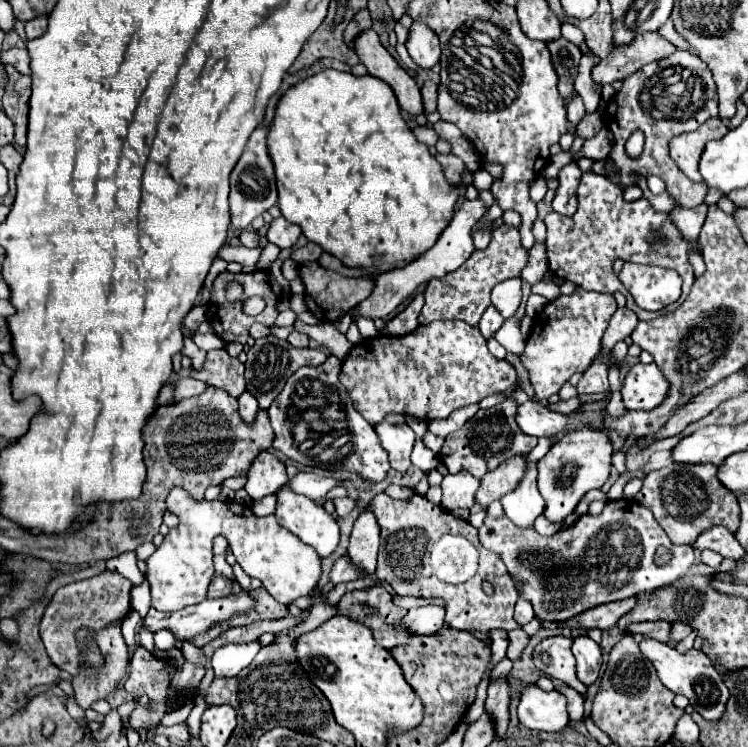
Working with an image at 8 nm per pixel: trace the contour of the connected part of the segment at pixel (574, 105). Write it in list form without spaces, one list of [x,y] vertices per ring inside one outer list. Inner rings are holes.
[[[577,95],[573,101],[569,101],[567,113],[569,113],[571,125],[579,125],[579,121],[585,117],[585,107],[583,107],[583,101],[581,101],[579,95]]]

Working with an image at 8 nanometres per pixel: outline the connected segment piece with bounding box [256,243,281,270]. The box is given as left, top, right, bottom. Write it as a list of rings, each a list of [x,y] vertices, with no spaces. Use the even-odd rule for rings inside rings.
[[[268,243],[263,249],[261,257],[257,262],[257,269],[265,270],[278,258],[281,249],[272,243]]]

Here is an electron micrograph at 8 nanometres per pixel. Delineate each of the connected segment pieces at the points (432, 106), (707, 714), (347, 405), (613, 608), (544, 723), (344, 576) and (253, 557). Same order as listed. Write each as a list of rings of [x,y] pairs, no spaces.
[[[425,81],[425,85],[421,87],[421,95],[423,95],[425,115],[433,113],[437,109],[437,85],[433,81]]]
[[[643,639],[639,643],[641,653],[653,663],[653,667],[657,669],[657,675],[661,679],[661,683],[671,689],[677,695],[685,695],[689,697],[689,703],[693,705],[693,709],[703,715],[705,719],[717,719],[721,717],[729,691],[723,685],[715,665],[711,663],[709,657],[705,657],[705,653],[701,649],[689,649],[685,653],[679,653],[675,647],[669,647],[667,643],[655,641],[655,639]]]
[[[329,355],[325,363],[317,365],[317,367],[299,367],[285,383],[283,391],[279,393],[279,397],[271,403],[269,417],[271,417],[271,427],[275,433],[275,441],[273,447],[277,451],[281,451],[283,455],[287,455],[289,459],[293,459],[299,465],[309,465],[309,467],[323,467],[323,469],[333,469],[333,471],[355,471],[361,477],[365,477],[367,481],[381,481],[389,467],[387,461],[387,451],[381,447],[379,435],[375,431],[373,425],[369,425],[361,413],[353,407],[345,387],[341,385],[337,373],[341,371],[341,359],[337,359],[335,355]]]
[[[637,597],[633,599],[623,599],[623,601],[613,601],[607,605],[597,605],[595,609],[589,609],[587,613],[581,613],[575,619],[567,621],[567,627],[577,629],[579,625],[583,625],[585,629],[591,627],[599,627],[599,629],[609,629],[613,625],[617,625],[617,621],[629,613],[633,607],[637,605]]]
[[[535,683],[521,689],[519,695],[519,721],[527,729],[561,731],[567,723],[567,699],[559,691],[543,691]]]
[[[341,557],[333,563],[333,567],[329,571],[329,581],[333,585],[345,583],[345,581],[355,581],[355,579],[357,579],[357,565],[353,565],[349,559]]]
[[[173,487],[167,495],[167,509],[179,517],[179,525],[175,529],[169,529],[169,533],[165,535],[163,543],[157,547],[157,551],[147,559],[147,581],[151,585],[151,599],[153,599],[153,607],[159,611],[177,611],[183,609],[187,605],[195,605],[203,599],[207,599],[207,587],[214,575],[213,565],[213,539],[217,535],[223,535],[225,539],[229,539],[233,555],[237,559],[237,563],[245,569],[247,575],[259,579],[265,589],[283,605],[295,601],[301,595],[311,595],[313,587],[317,585],[319,573],[321,573],[321,559],[315,553],[315,549],[311,545],[305,545],[297,535],[293,535],[291,531],[287,531],[285,527],[281,527],[277,523],[277,519],[273,515],[267,517],[257,517],[253,513],[249,513],[247,509],[237,513],[237,503],[231,501],[207,501],[207,499],[193,499],[183,487]]]

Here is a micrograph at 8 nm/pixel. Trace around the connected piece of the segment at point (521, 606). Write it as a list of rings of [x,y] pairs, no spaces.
[[[521,595],[521,597],[517,599],[517,605],[515,605],[515,621],[519,621],[521,625],[525,625],[525,623],[529,623],[533,617],[535,617],[533,605]]]

